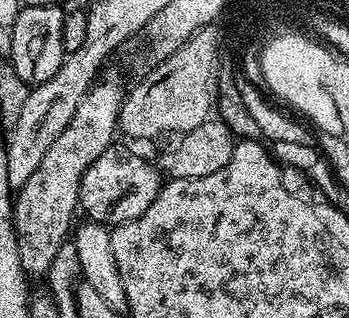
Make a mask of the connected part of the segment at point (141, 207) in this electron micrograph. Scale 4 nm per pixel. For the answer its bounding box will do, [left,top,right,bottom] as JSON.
[79,143,162,227]

